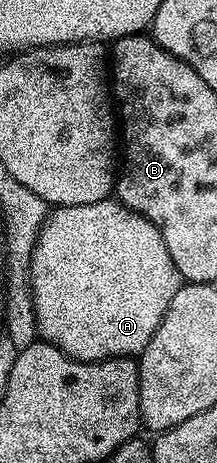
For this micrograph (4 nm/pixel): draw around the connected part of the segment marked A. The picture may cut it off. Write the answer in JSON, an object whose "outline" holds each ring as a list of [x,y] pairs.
{"outline":[[[113,196],[95,204],[56,207],[39,232],[29,267],[40,341],[51,343],[67,357],[81,362],[140,356],[151,344],[151,336],[155,336],[171,300],[175,300],[175,292],[183,284],[159,228]]]}

